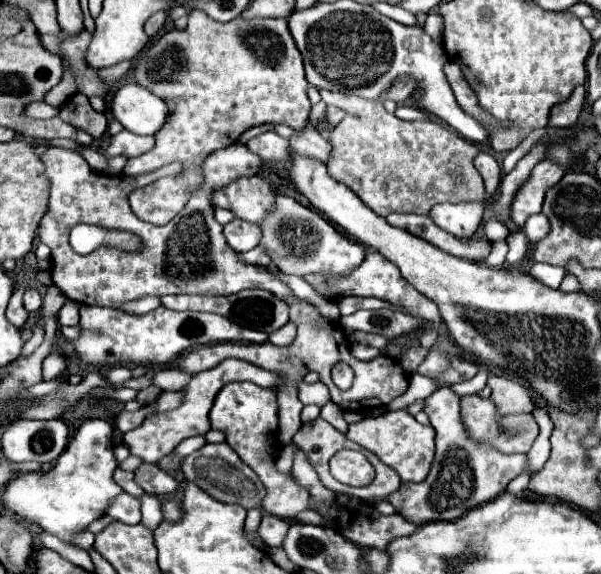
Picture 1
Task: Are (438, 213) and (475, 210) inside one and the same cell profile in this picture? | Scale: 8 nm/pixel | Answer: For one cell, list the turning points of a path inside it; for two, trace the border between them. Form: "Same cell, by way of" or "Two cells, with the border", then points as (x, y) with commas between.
Same cell, by way of (455, 213)

